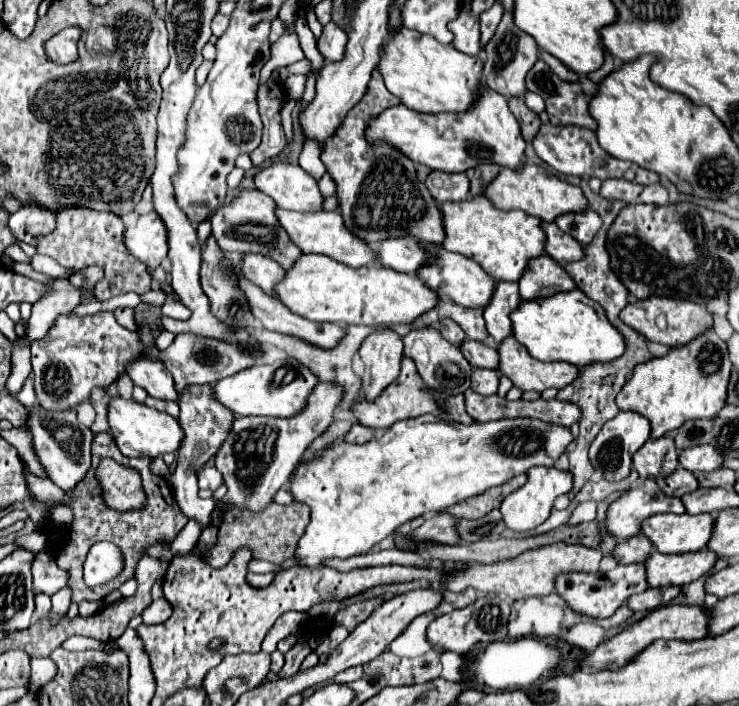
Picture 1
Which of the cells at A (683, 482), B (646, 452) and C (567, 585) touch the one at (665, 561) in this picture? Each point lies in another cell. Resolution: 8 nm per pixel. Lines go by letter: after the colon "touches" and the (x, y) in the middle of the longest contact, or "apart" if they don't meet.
A: apart
B: apart
C: touches (645, 574)

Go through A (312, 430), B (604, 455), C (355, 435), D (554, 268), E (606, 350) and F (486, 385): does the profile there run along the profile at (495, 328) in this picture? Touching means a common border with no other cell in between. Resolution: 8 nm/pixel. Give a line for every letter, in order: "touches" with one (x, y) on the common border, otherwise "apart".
A: apart
B: apart
C: apart
D: touches (518, 290)
E: touches (509, 316)
F: apart

